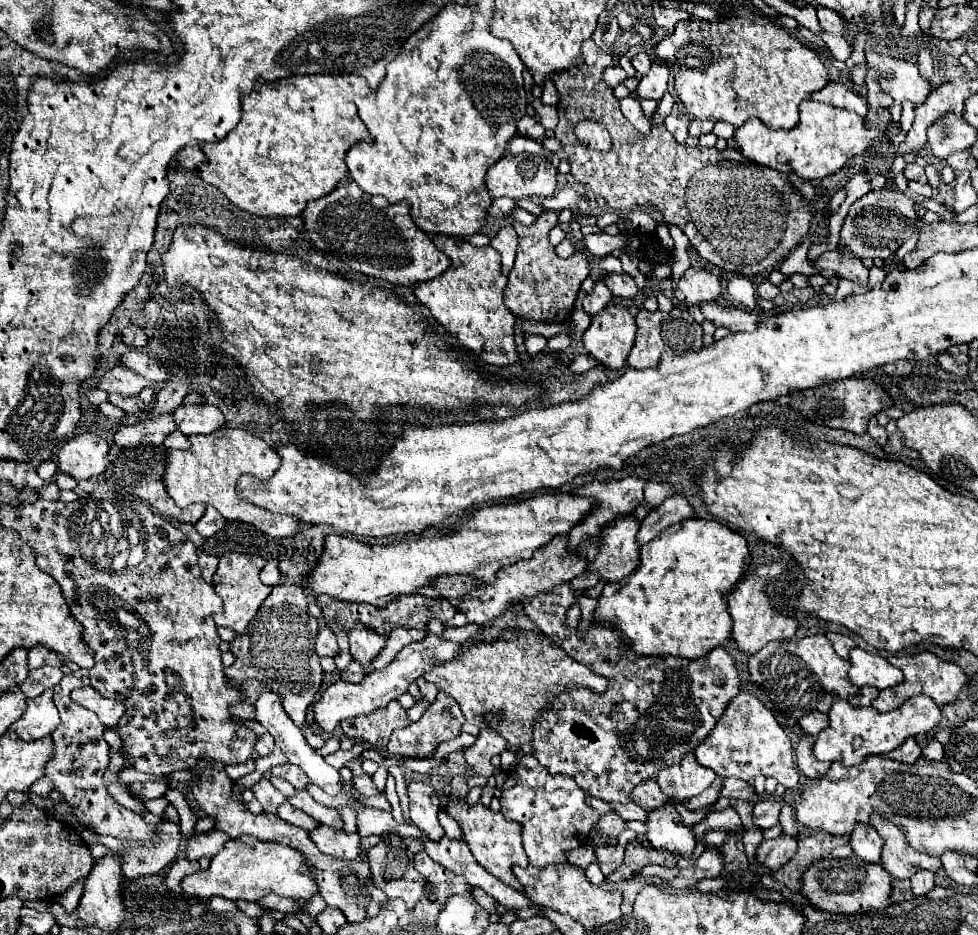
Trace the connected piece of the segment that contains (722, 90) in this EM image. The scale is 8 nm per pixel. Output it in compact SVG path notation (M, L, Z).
M736 11L736 15L722 21L684 21L674 27L674 33L654 47L656 61L676 67L674 89L686 113L694 119L726 121L740 127L744 121L756 117L768 129L792 129L798 125L798 105L818 89L828 85L828 69L818 51L806 47L774 21L754 15L750 11Z

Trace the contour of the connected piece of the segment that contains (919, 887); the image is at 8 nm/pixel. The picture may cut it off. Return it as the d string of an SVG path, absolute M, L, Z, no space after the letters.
M916 871L914 877L910 879L910 883L912 883L914 895L924 895L924 893L934 889L934 873L930 873L930 871Z

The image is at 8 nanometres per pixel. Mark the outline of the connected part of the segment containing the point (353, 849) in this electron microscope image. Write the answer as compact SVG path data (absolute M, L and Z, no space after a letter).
M320 825L310 833L312 841L318 845L318 849L330 857L336 859L348 859L348 861L368 861L362 855L360 837L358 833L346 833L346 831L332 831L332 827Z

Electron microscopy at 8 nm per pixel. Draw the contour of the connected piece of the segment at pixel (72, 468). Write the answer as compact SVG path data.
M78 435L70 439L58 453L58 467L80 479L92 479L100 475L108 465L110 445L98 435Z

